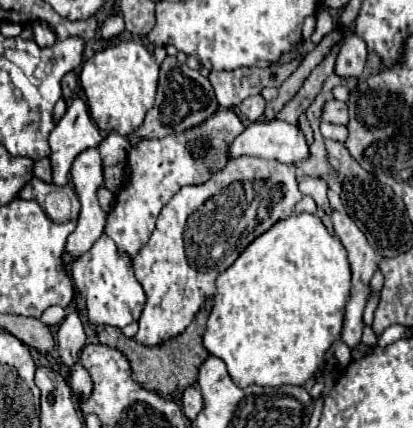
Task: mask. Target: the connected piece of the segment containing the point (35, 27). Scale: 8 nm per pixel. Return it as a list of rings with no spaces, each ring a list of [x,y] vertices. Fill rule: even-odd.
[[[36,22],[36,24],[30,24],[30,30],[34,32],[34,40],[38,46],[50,46],[56,40],[56,34],[48,28],[48,24]]]

